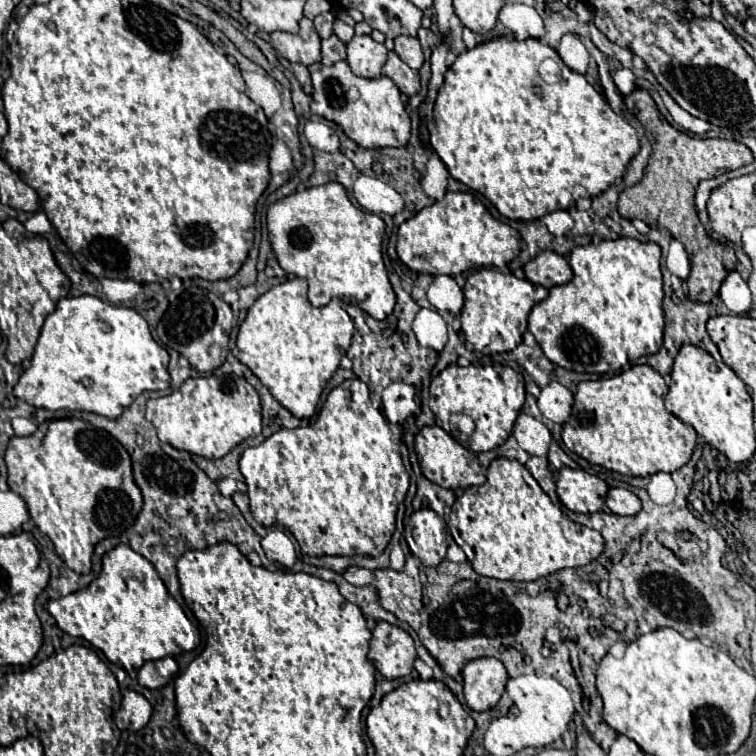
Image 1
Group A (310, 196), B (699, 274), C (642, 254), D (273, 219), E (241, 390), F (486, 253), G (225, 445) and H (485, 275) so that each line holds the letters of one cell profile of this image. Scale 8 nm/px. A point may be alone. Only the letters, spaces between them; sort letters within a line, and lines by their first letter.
A D
B
C
E G
F
H

